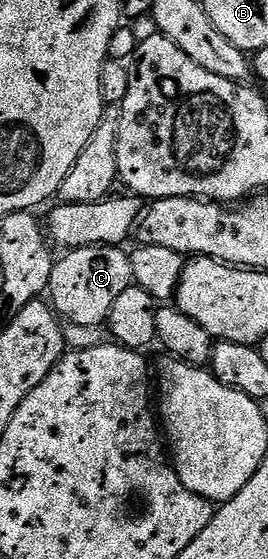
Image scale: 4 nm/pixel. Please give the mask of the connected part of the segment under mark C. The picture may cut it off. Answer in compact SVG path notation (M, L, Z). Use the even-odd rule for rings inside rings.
M89 245L59 256L50 276L48 301L59 318L71 325L101 326L109 318L112 303L134 284L130 253L116 245Z

